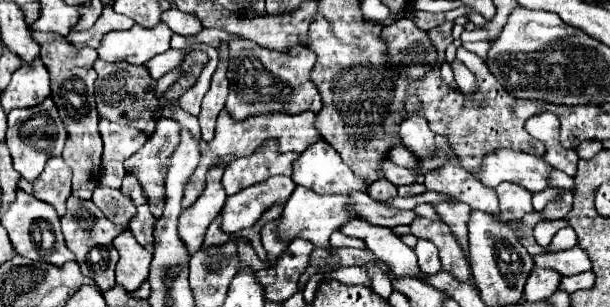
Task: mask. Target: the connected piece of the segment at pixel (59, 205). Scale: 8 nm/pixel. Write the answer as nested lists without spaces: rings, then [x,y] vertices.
[[[50,158],[44,172],[32,184],[20,180],[18,188],[46,204],[52,204],[56,214],[62,218],[66,214],[66,198],[70,196],[70,178],[70,166],[62,158]]]

